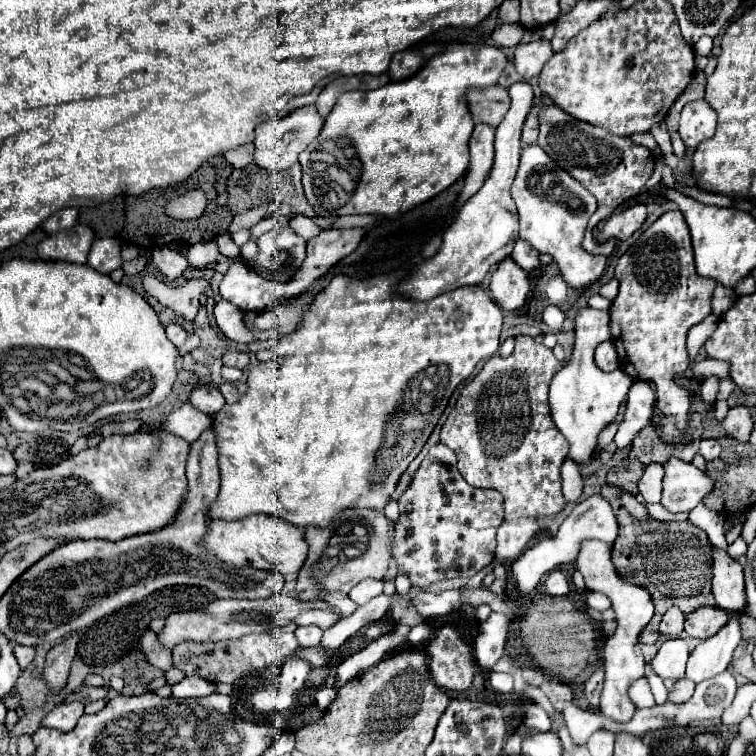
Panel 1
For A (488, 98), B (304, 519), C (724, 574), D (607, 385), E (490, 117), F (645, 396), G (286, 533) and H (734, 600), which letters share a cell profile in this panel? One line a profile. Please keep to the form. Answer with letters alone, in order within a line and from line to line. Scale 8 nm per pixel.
A E
B
C H
D
F
G

